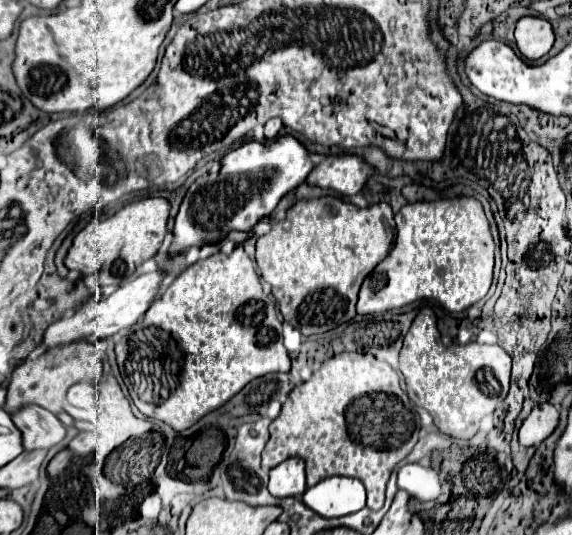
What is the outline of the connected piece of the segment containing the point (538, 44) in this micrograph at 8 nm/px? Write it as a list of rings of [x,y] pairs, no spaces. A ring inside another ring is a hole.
[[[522,17],[516,25],[516,45],[518,51],[530,59],[536,61],[544,57],[554,43],[552,27],[546,19],[540,17]]]

